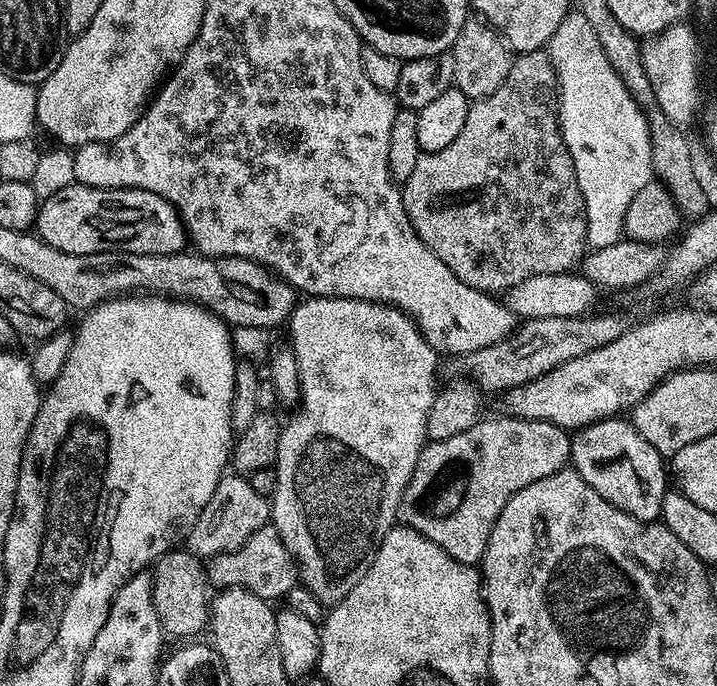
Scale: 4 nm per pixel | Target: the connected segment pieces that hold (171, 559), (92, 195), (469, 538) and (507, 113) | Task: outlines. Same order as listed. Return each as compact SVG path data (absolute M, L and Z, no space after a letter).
M176 551L165 552L151 569L154 610L158 610L160 625L169 637L196 638L210 624L210 583L206 564L201 557L190 551Z
M73 182L58 194L39 201L34 231L40 239L54 246L54 250L66 250L66 254L174 254L186 248L184 224L176 213L176 207L150 190L137 188L95 188Z
M501 414L497 420L481 418L474 426L470 426L470 430L462 430L462 434L454 434L454 438L433 440L425 443L424 448L420 451L418 462L414 466L414 474L410 478L410 482L400 499L399 519L407 527L418 530L418 534L430 538L430 542L442 546L442 550L446 550L446 554L450 554L450 558L454 558L463 564L479 565L483 561L484 551L490 542L490 534L494 530L494 522L498 522L498 514L502 514L502 506L506 506L506 502L510 502L510 498L514 494L518 494L518 490L530 486L542 478L550 478L550 474L558 474L563 468L569 467L571 459L572 436L556 424L551 424L545 420L519 420L517 416L509 416L507 414Z
M547 51L522 52L513 59L510 66L510 74L506 74L506 82L481 100L471 101L468 105L466 123L462 125L462 131L458 138L450 142L442 150L425 152L418 158L414 165L414 174L402 182L404 193L404 205L406 214L414 226L416 236L450 266L450 270L466 286L477 288L489 294L504 294L509 288L518 286L518 282L526 282L526 278L534 278L536 274L558 274L559 272L571 272L583 261L588 248L588 223L584 213L582 194L578 190L578 178L574 174L574 162L566 150L566 142L560 133L558 119L558 89L556 87L556 71L550 62Z

